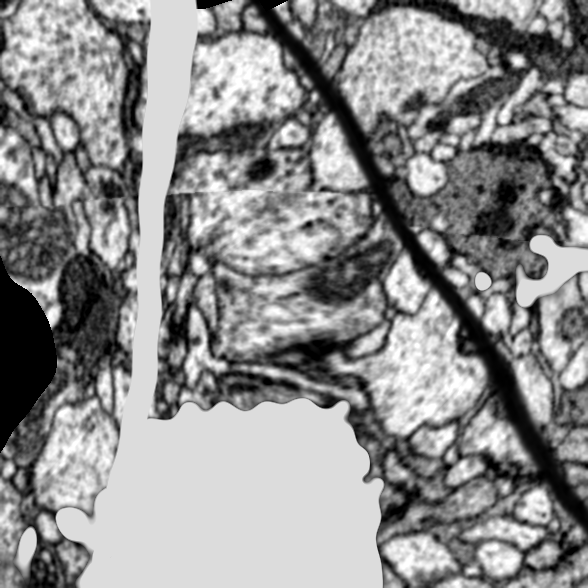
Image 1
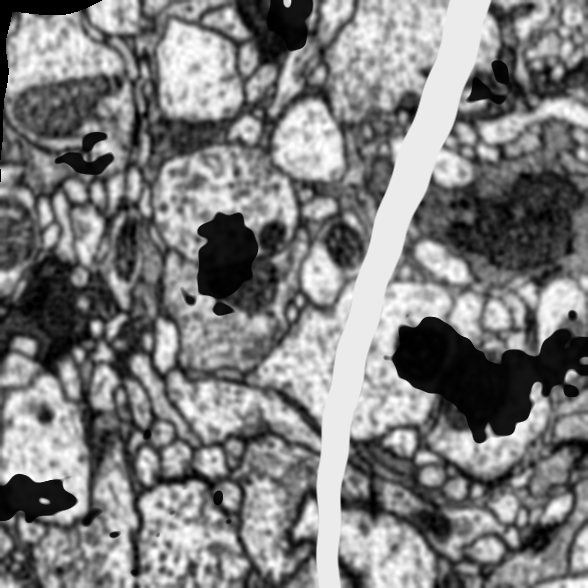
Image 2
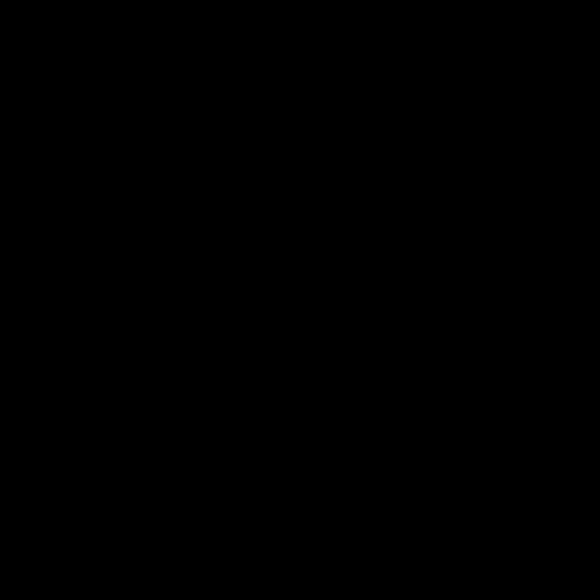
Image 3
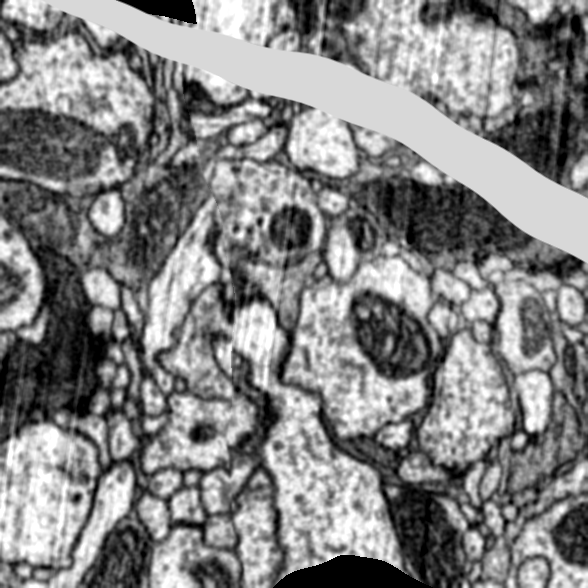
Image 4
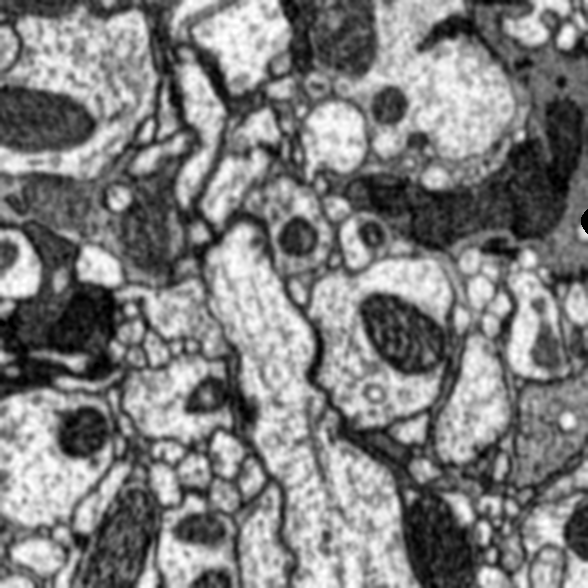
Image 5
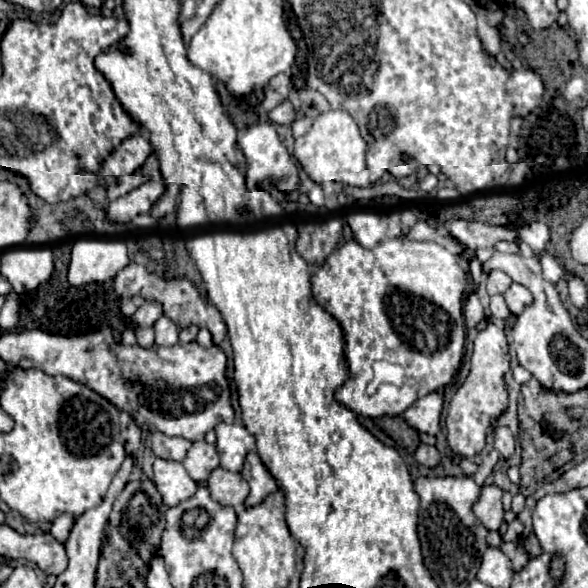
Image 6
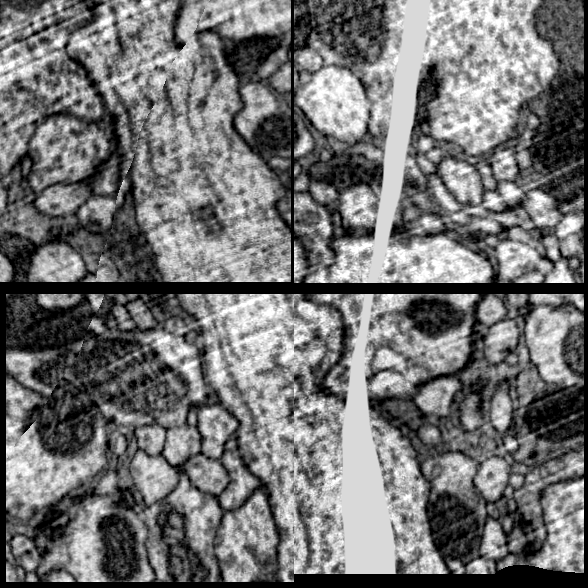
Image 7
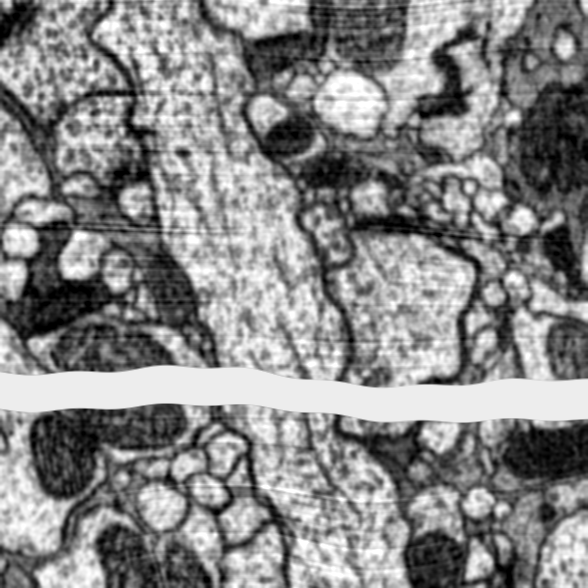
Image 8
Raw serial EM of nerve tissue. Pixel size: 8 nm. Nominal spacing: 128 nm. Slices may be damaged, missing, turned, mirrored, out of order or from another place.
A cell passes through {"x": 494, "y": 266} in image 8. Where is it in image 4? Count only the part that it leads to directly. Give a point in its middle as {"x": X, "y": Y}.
{"x": 524, "y": 323}

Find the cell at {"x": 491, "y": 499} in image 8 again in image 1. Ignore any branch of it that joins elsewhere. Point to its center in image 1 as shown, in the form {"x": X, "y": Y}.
{"x": 503, "y": 562}

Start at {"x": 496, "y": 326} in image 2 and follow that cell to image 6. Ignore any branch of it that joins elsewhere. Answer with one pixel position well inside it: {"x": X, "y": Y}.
{"x": 517, "y": 297}

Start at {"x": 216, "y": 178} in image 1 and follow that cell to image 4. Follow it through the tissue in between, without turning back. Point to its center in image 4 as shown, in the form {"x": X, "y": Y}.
{"x": 264, "y": 205}

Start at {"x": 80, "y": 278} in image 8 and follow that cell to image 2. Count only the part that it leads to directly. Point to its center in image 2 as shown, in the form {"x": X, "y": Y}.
{"x": 90, "y": 227}

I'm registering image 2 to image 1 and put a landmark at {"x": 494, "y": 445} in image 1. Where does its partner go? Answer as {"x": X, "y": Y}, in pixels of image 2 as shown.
{"x": 449, "y": 456}

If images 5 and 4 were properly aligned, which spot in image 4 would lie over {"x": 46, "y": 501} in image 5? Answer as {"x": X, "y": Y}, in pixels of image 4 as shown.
{"x": 34, "y": 545}

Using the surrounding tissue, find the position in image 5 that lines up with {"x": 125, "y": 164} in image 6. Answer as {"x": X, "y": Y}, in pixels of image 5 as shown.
{"x": 132, "y": 145}

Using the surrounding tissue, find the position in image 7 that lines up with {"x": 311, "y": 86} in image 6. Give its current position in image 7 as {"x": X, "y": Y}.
{"x": 306, "y": 46}

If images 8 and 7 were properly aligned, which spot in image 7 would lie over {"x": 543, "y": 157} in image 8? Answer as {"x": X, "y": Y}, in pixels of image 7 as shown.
{"x": 567, "y": 154}

